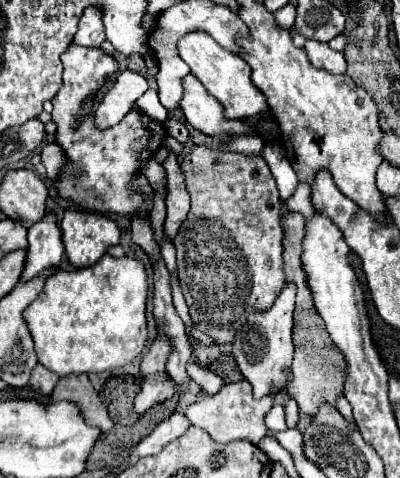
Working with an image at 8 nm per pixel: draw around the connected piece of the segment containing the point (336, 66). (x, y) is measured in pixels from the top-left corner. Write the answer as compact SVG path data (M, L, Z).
M306 42L304 44L304 50L306 50L306 56L308 60L316 66L316 68L322 68L322 70L328 70L332 74L346 74L346 58L342 52L336 52L332 50L328 44L324 42Z

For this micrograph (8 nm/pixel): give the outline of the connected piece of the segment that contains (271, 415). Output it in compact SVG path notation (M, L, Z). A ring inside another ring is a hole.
M274 404L274 408L266 414L266 426L272 432L284 432L284 430L288 430L288 426L286 426L286 412L284 412L282 404Z

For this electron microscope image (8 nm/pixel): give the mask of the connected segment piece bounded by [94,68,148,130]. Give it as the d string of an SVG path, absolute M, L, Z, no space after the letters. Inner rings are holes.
M126 68L122 74L118 74L116 82L112 84L112 90L104 94L98 108L94 110L96 128L108 128L112 124L118 124L122 116L130 108L134 108L136 100L148 90L148 80L142 74L136 74L134 70Z

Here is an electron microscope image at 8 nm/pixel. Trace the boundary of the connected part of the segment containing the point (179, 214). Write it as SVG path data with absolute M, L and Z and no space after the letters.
M170 150L168 160L164 162L164 170L168 176L168 196L166 196L166 234L170 238L176 236L184 216L188 214L190 208L190 198L184 190L184 178L178 166L178 156Z

